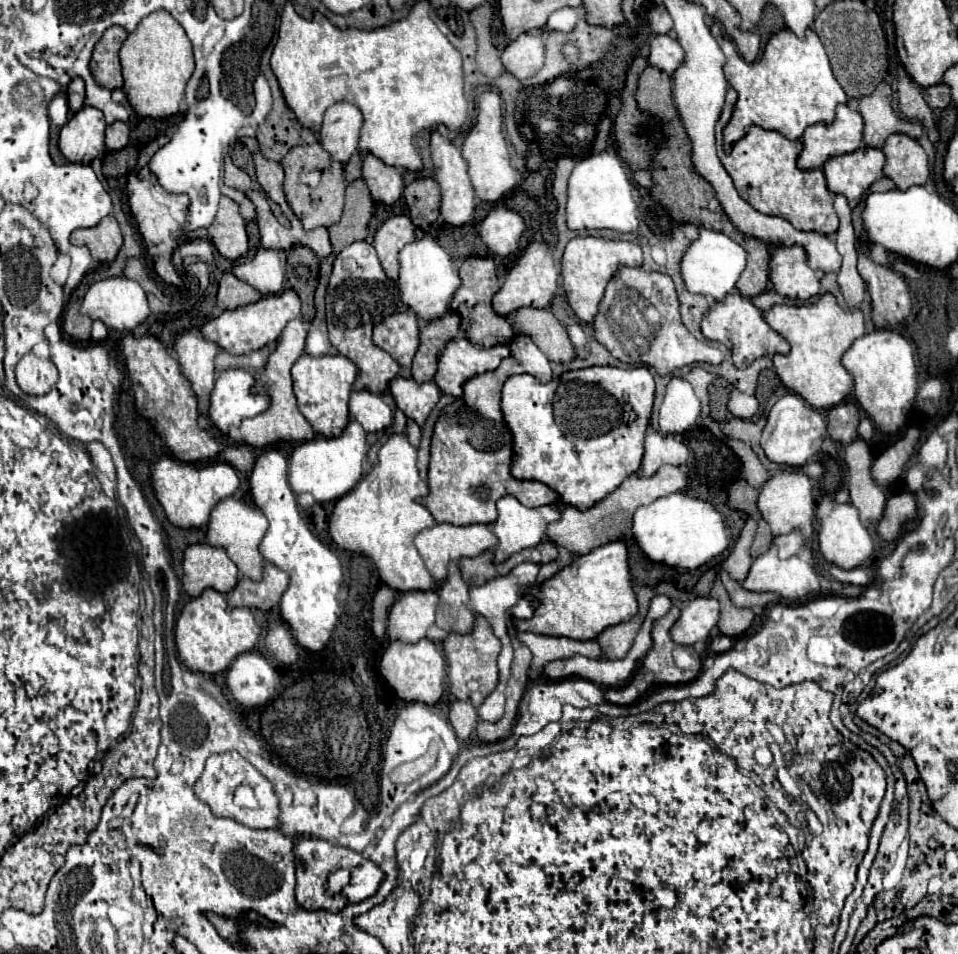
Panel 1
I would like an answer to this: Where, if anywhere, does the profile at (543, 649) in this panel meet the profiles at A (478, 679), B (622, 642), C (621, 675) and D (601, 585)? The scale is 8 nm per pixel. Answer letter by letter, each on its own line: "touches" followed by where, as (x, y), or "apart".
A: apart
B: touches (600, 647)
C: touches (571, 656)
D: touches (556, 636)

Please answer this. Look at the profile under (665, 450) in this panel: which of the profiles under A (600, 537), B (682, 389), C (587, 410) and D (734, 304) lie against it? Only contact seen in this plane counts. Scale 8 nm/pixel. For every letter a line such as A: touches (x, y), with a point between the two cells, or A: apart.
A: touches (659, 468)
B: touches (667, 433)
C: touches (644, 448)
D: apart

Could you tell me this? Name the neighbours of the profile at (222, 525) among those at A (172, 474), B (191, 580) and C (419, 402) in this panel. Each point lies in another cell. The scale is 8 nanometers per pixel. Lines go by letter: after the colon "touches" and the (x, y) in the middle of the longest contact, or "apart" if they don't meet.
A: touches (215, 505)
B: touches (227, 556)
C: apart

